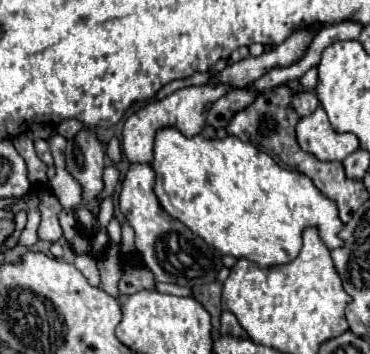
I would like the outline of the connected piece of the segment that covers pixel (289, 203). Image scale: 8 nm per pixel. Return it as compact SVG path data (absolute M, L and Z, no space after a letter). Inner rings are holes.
M164 128L156 134L152 168L156 172L154 190L162 208L222 254L252 260L260 268L288 264L298 256L302 232L310 226L318 230L328 250L344 246L344 240L338 236L344 222L338 216L336 202L326 198L306 174L278 166L266 152L236 136L226 136L224 140L206 140L202 136L186 138L176 128Z

